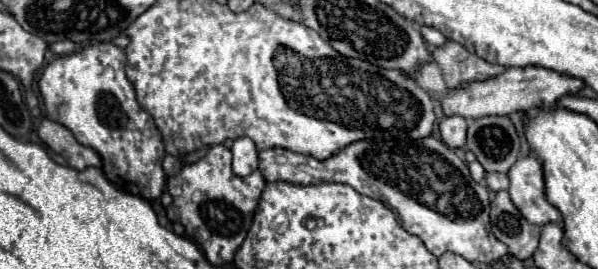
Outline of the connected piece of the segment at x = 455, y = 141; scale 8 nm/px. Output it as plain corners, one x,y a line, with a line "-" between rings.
443,117
439,127
441,127
441,137
449,149
465,147
467,121
463,117
447,117
447,119

